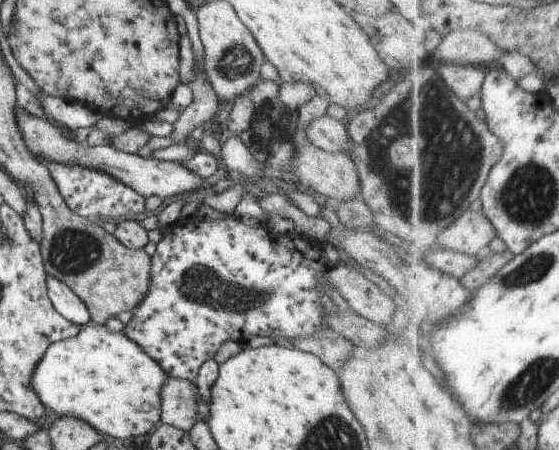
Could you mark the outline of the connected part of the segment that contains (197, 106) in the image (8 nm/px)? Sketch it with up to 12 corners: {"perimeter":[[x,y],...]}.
{"perimeter":[[194,64],[192,101],[180,111],[169,135],[186,143],[189,132],[219,108],[214,90]]}

